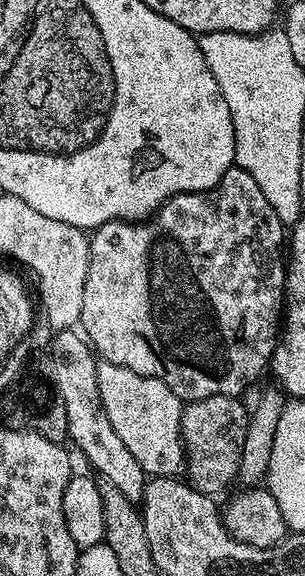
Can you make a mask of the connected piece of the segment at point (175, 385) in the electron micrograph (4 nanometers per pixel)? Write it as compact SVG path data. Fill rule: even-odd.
M229 167L207 191L196 191L196 211L184 211L182 195L176 195L147 221L103 223L90 235L90 269L79 321L83 334L89 344L100 343L97 354L103 360L123 367L132 363L134 373L161 379L183 401L206 399L215 394L236 396L236 387L248 375L261 378L263 367L265 370L269 366L272 352L278 346L278 312L286 299L286 259L280 256L280 246L286 243L286 224L278 221L278 213L270 209L270 201L266 201L254 177L246 169ZM114 249L118 253L134 253L134 267L128 271L126 283L122 279L122 285L116 285L118 289L106 283L106 265L112 261ZM150 267L156 267L156 279L150 279ZM180 275L188 283L184 291L196 291L196 299L200 299L200 319L196 319L196 311L188 303L180 303L180 299L192 299L192 295L180 295Z

